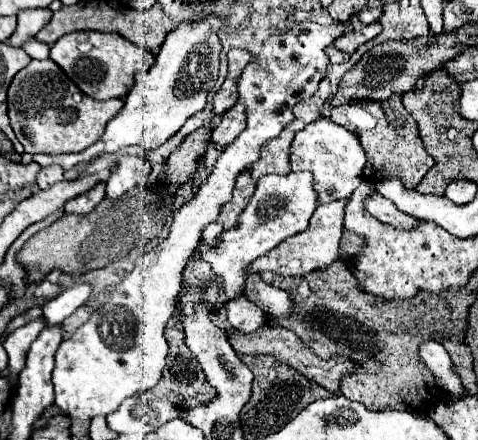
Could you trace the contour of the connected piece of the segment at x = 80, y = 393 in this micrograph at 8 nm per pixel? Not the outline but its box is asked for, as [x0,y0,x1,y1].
[52,20,342,424]

